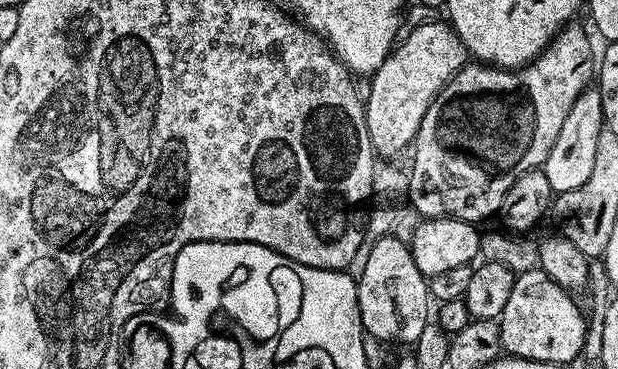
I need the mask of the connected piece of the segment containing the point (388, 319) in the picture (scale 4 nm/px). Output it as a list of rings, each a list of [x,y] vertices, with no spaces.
[[[387,236],[378,240],[367,259],[362,277],[356,283],[360,319],[365,335],[376,337],[383,344],[414,344],[418,341],[422,328],[430,321],[430,282],[415,264],[409,243],[394,237]]]

